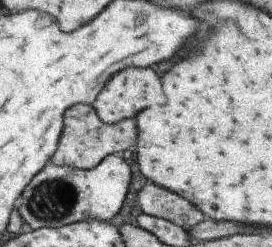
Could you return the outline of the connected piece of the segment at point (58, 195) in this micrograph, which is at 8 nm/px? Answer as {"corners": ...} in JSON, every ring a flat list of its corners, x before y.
{"corners":[[121,153,105,156,91,169,56,166,48,161,20,193,16,204,18,214,31,230,56,228,86,219,110,220,122,206,130,176,130,167]]}

